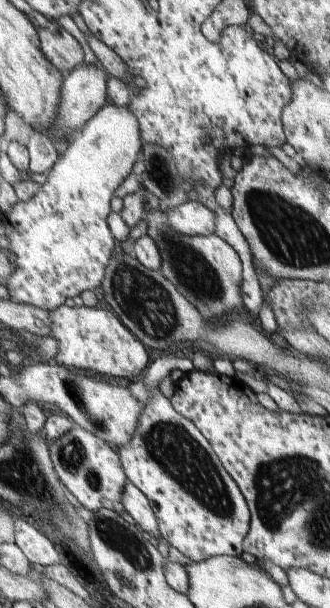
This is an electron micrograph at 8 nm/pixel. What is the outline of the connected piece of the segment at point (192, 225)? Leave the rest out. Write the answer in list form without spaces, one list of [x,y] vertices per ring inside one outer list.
[[[188,201],[164,211],[174,231],[187,236],[209,236],[215,233],[215,213],[202,202]]]

